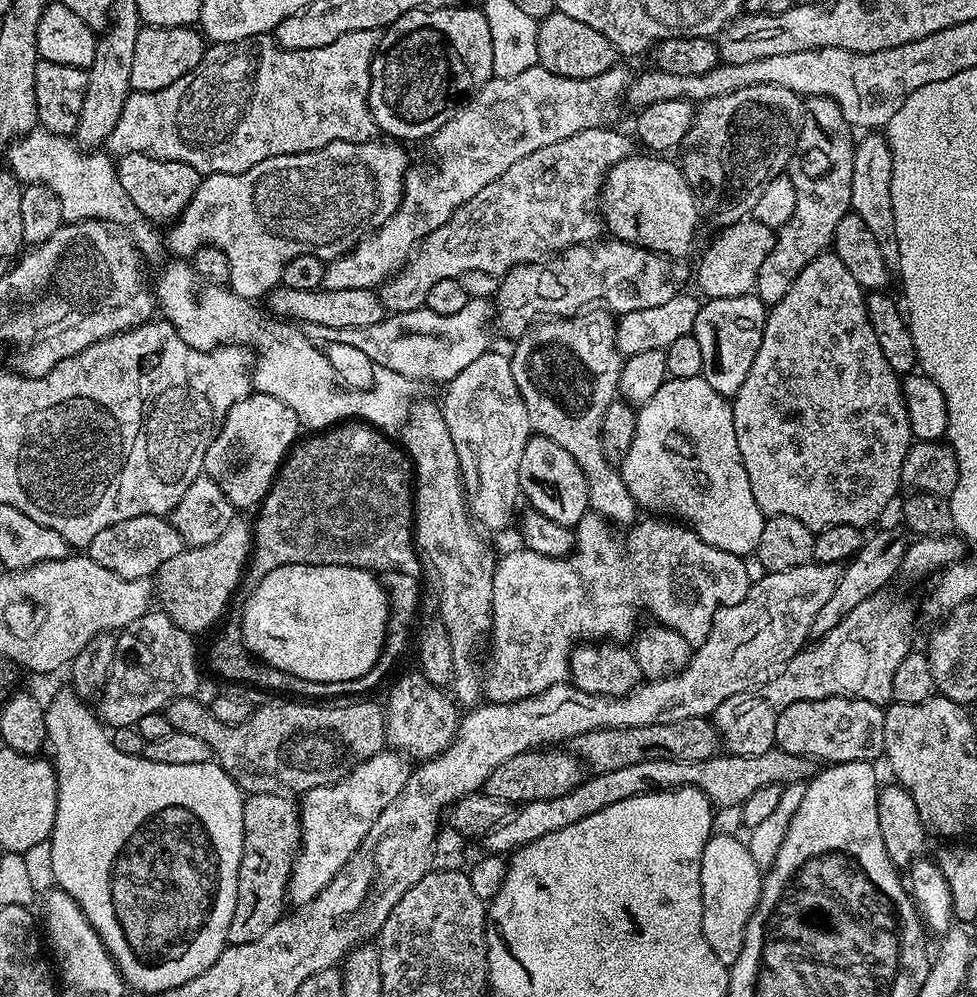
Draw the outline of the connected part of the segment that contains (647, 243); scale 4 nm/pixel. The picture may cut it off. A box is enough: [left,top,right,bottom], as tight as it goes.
[598,154,702,258]

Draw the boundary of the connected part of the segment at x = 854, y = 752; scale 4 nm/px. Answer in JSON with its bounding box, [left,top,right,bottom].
[774,696,886,766]

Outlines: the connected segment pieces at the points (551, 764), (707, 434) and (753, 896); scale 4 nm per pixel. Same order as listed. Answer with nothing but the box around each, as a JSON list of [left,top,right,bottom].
[[482,750,586,806],[618,375,766,558],[702,835,762,965]]

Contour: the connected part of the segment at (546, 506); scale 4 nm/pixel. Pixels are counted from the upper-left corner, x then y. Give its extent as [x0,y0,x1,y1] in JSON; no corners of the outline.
[518,436,589,528]

